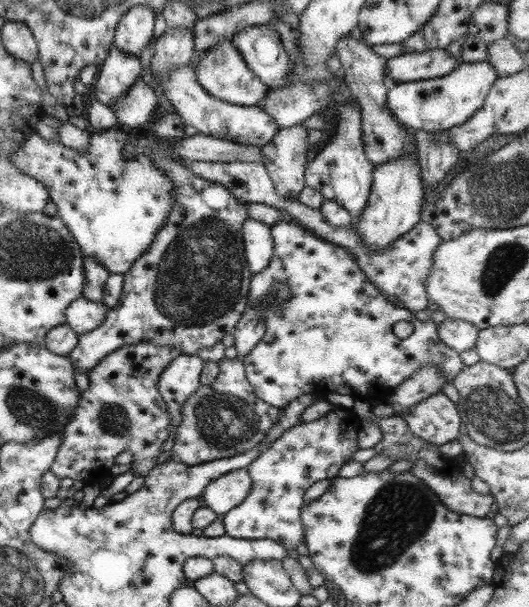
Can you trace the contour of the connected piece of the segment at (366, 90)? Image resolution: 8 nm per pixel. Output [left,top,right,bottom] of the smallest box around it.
[335,36,415,165]

